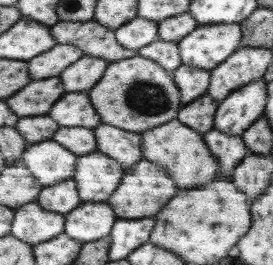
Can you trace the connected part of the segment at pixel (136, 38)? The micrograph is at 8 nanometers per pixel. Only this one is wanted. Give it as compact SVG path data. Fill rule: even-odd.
M138 16L130 19L128 23L124 23L115 31L117 42L128 49L134 49L134 51L139 51L142 47L159 39L158 23Z

